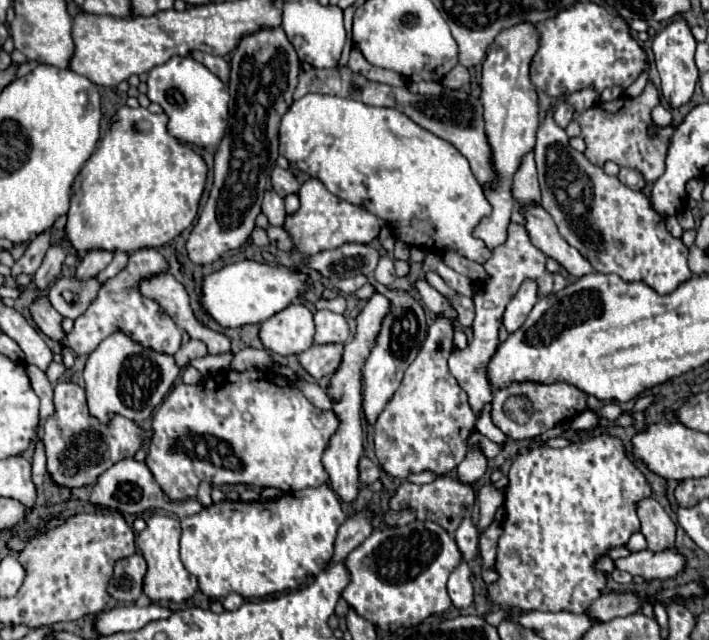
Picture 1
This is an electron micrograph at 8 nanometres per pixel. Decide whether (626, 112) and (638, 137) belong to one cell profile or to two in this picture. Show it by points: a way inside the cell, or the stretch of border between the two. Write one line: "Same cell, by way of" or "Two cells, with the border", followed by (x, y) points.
Same cell, by way of (637, 131)

